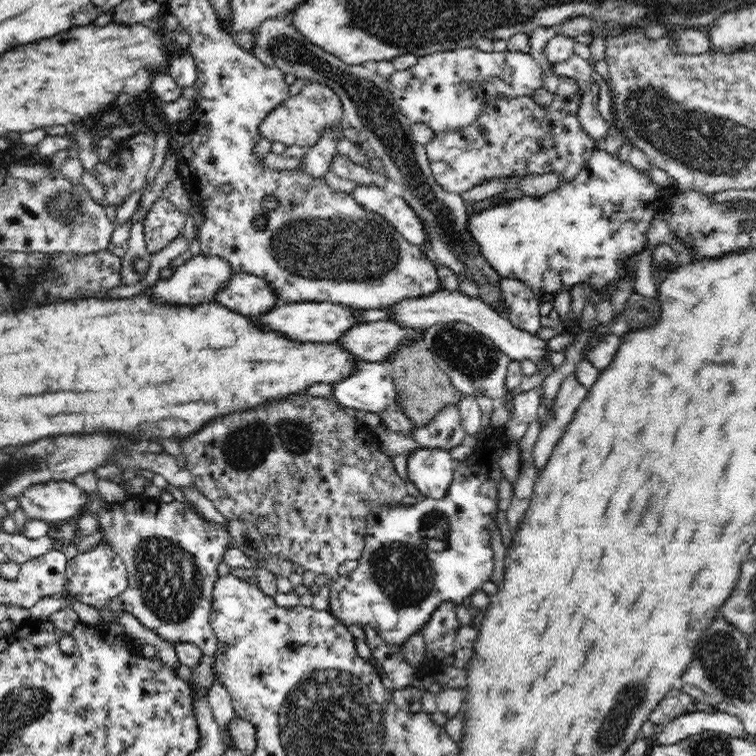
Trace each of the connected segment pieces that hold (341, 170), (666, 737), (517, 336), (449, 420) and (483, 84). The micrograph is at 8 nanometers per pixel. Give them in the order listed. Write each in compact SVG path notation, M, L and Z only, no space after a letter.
M338 153L334 154L334 160L330 162L330 167L332 167L330 171L340 176L340 178L354 180L358 185L376 186L384 189L388 182L388 178L384 174L384 169L382 171L372 172L362 165L352 163Z
M696 711L670 720L664 725L661 733L654 734L652 742L656 745L668 746L668 744L676 744L680 740L708 731L744 739L744 730L742 721L736 715L726 713L726 711Z
M461 291L434 292L428 296L420 296L418 299L408 299L392 304L384 308L391 312L388 321L396 321L402 327L422 329L433 324L444 324L444 322L464 322L469 324L476 332L486 335L494 341L496 347L500 347L502 352L506 353L511 360L529 360L537 363L548 356L548 342L538 338L535 333L529 333L520 330L508 318L501 316L488 303L484 303L480 297L470 297L461 293Z
M448 404L438 412L434 419L424 427L412 428L410 438L416 440L419 446L424 448L439 448L440 450L452 450L462 444L467 432L461 423L458 405Z
M460 47L419 57L415 66L394 72L387 81L387 86L410 123L426 123L435 134L440 134L446 130L464 130L481 113L482 104L488 101L495 104L495 100L500 97L533 95L537 88L543 87L542 82L542 67L534 61L531 54L508 50L485 52L478 47Z

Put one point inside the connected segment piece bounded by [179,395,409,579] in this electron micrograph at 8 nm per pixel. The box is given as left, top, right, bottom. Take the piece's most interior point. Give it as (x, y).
(303, 474)

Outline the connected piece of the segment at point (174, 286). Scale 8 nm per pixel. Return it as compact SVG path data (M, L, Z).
M194 255L183 265L175 268L173 275L166 279L158 280L156 284L144 290L158 303L178 305L199 305L214 300L214 296L226 287L233 278L232 264L220 256Z

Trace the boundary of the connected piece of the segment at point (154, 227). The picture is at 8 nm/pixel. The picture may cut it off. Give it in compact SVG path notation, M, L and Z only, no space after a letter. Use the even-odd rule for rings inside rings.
M158 198L150 205L145 218L139 225L144 226L144 241L148 252L157 253L168 246L184 228L186 214L182 213L171 201Z

